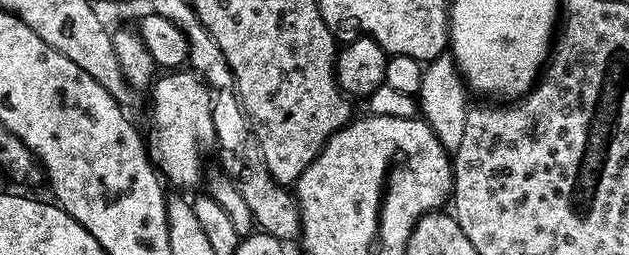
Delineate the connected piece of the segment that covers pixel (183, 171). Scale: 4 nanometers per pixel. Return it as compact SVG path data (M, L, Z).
M169 71L154 80L152 93L153 125L157 130L148 134L147 148L154 169L177 191L185 191L181 189L189 189L200 181L202 184L201 152L205 149L205 141L214 140L209 89L192 71Z

